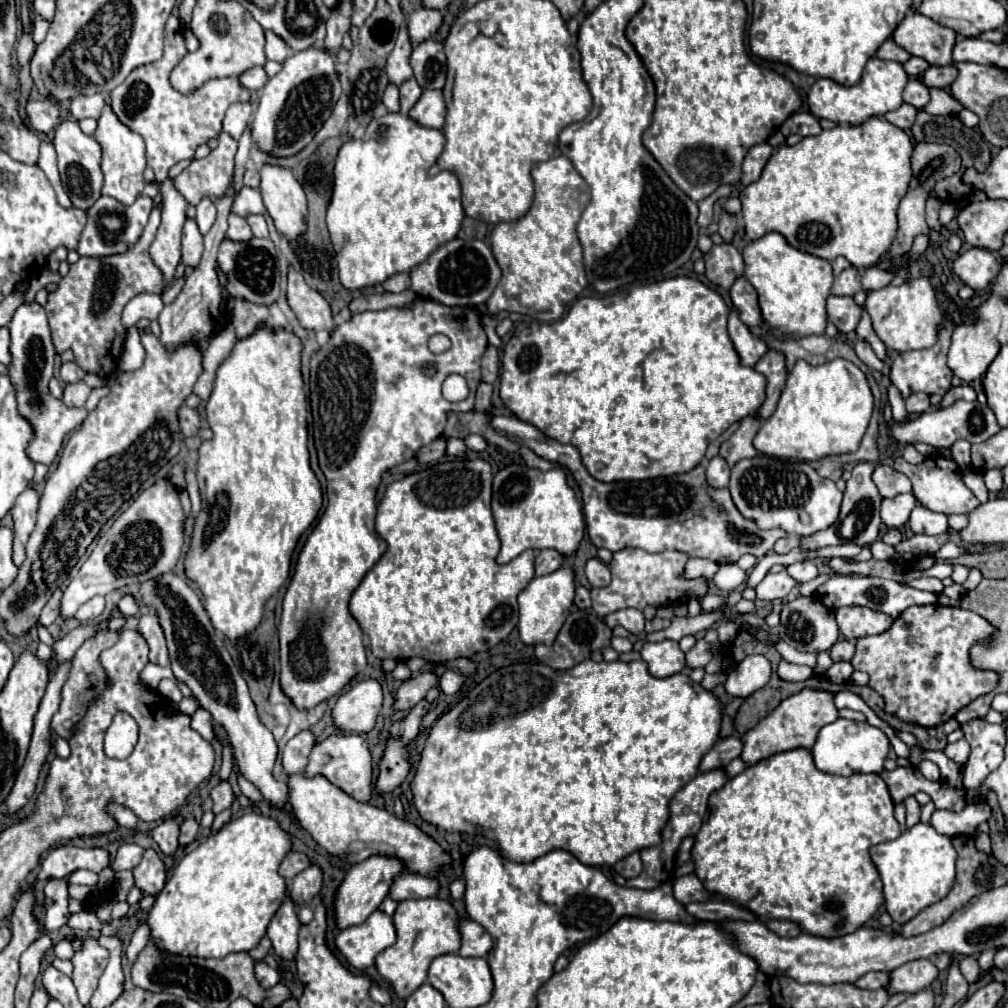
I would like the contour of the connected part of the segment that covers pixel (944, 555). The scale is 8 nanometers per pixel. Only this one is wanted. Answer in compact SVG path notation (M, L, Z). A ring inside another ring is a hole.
M950 541L944 544L938 550L938 553L934 554L934 557L941 560L954 559L958 557L958 555L962 555L962 553L966 553L966 549L964 549L964 547L960 547L960 549L958 549L958 545L954 545L954 543ZM954 549L956 549L956 551L954 551Z

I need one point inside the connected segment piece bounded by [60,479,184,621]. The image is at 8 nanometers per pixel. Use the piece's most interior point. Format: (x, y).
(146, 540)

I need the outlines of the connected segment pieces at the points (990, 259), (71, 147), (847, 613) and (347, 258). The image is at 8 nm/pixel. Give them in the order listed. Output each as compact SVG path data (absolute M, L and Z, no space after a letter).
M972 247L954 261L954 273L974 291L984 291L996 279L1000 263L992 251Z
M62 121L58 125L58 129L54 131L54 147L58 153L58 167L60 167L60 175L62 175L62 185L72 201L74 207L88 211L98 197L102 195L102 149L98 145L98 141L86 133L82 133L82 129L78 127L78 121Z
M852 605L852 607L842 607L836 609L836 621L840 627L840 633L854 641L866 635L878 635L884 633L892 625L892 617L880 611L872 611L868 607Z
M386 113L370 121L362 139L350 139L342 145L336 157L334 191L326 223L336 251L340 281L346 289L364 289L384 283L394 273L410 273L410 269L426 261L438 245L456 237L464 219L458 177L450 171L440 171L434 177L428 175L444 143L446 139L440 129L428 129L402 113Z

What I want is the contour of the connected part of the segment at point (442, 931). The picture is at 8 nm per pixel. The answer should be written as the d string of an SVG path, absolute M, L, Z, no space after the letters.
M414 899L400 901L394 913L398 941L376 957L378 973L390 983L394 993L402 999L410 997L428 977L428 967L434 957L458 953L460 949L460 917L450 901L442 899Z

